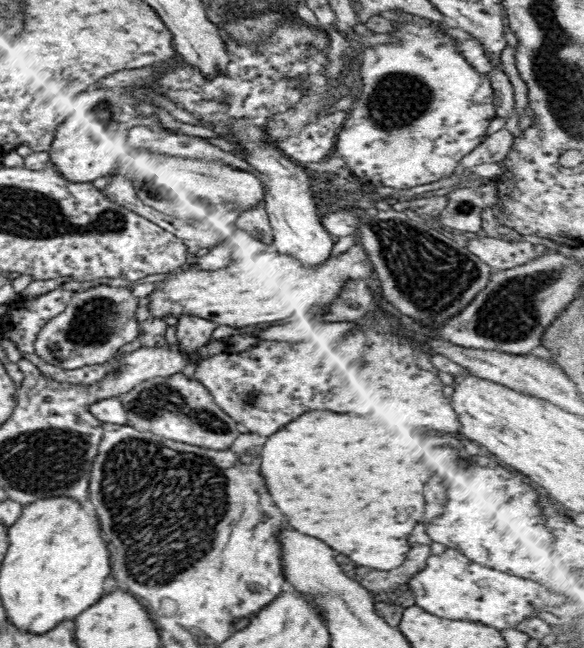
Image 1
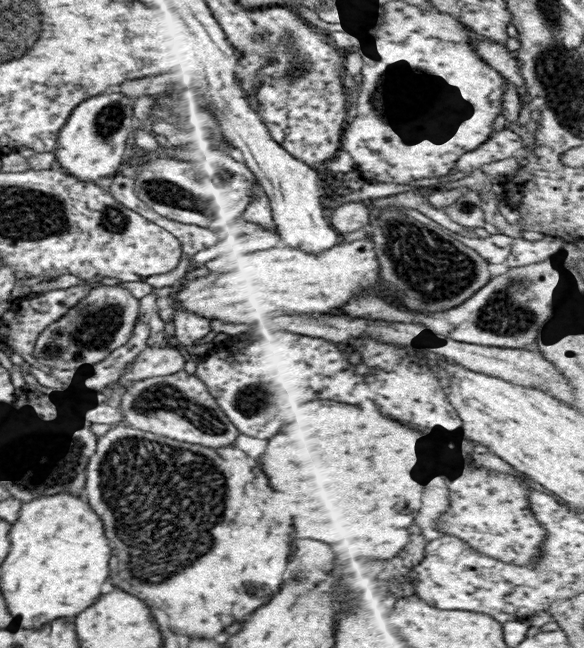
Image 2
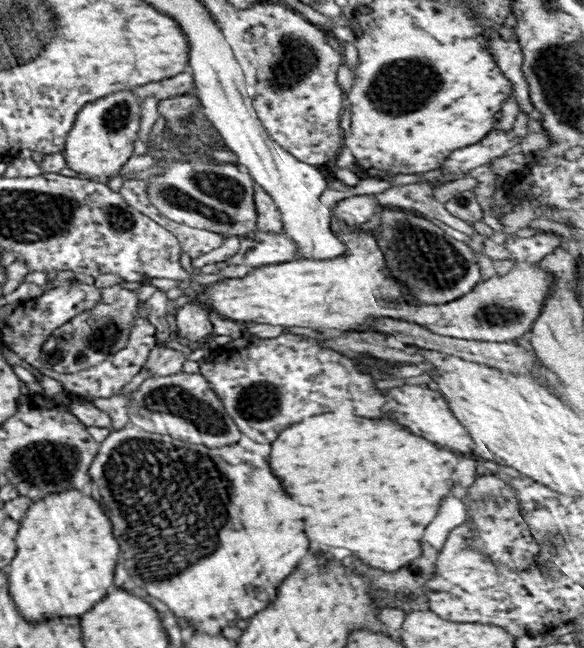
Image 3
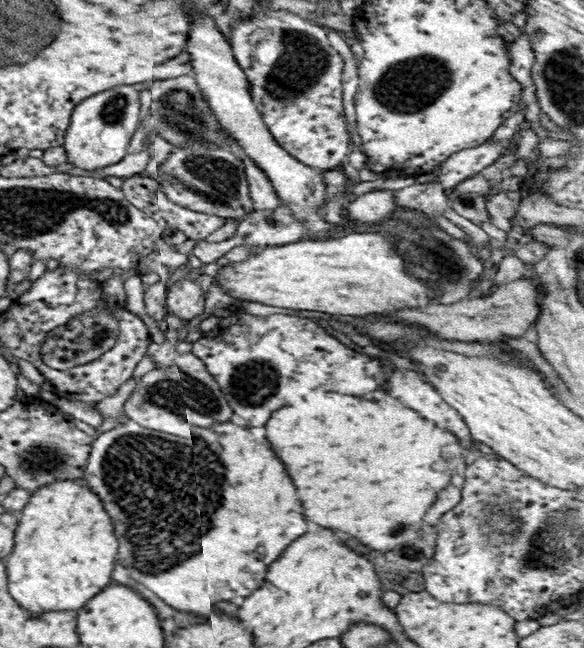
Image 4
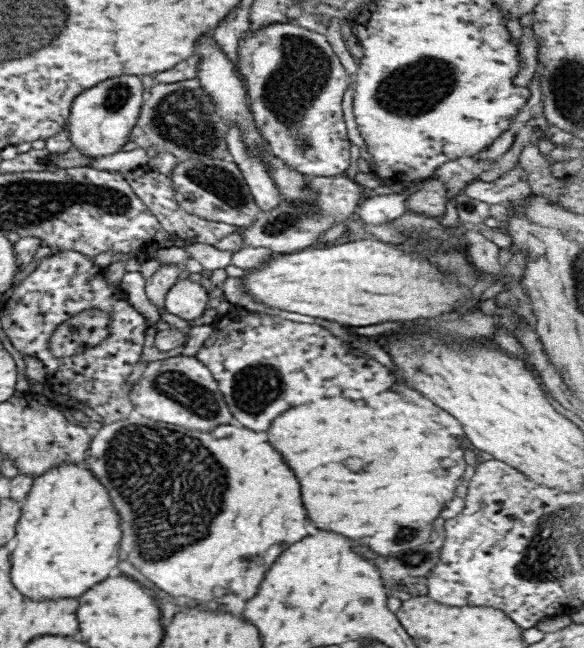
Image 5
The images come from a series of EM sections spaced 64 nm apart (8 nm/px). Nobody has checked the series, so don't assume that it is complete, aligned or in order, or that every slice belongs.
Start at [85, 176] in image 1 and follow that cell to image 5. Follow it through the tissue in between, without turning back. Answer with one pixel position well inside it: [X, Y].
[101, 118]

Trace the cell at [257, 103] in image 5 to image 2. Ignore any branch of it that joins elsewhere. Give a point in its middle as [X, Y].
[301, 101]

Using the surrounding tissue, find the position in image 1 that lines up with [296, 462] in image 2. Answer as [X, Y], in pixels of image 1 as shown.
[295, 460]

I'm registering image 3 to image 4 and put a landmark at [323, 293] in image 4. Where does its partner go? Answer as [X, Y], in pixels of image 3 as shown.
[330, 309]

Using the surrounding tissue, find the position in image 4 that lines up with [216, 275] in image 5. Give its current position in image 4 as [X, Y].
[215, 268]

